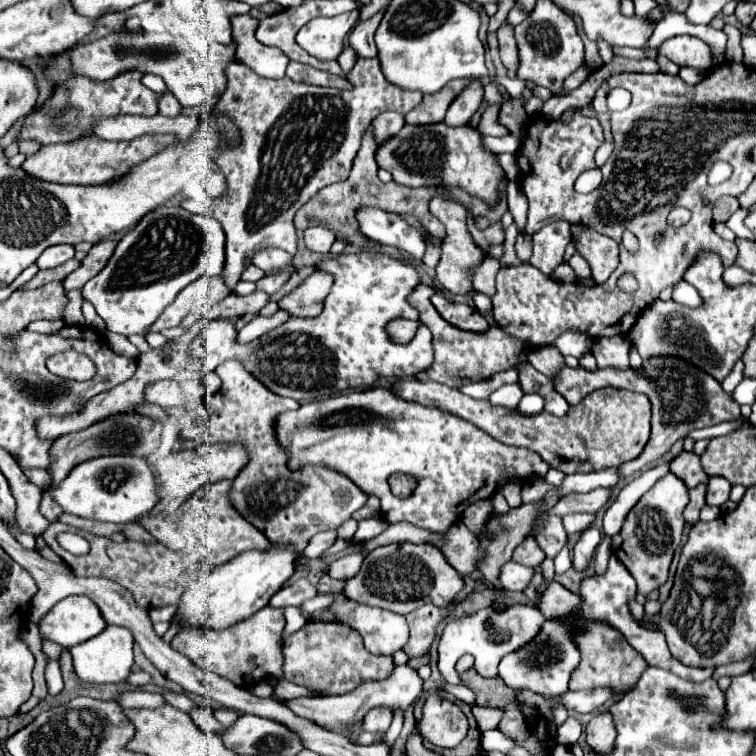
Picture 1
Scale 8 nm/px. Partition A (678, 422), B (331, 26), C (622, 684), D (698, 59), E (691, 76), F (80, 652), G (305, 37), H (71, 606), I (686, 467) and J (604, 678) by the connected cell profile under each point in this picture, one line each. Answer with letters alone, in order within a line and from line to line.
A
B G
C J
D
E
F
H
I

